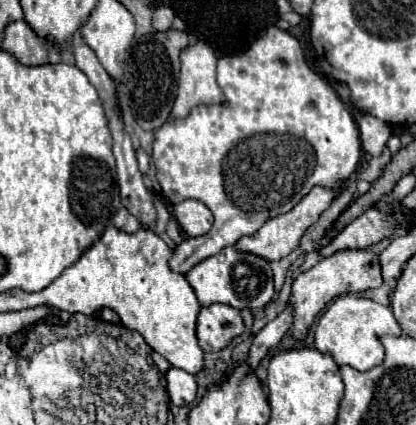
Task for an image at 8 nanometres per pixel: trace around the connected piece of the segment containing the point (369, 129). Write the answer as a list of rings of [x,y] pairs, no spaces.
[[[355,108],[355,122],[359,126],[363,150],[369,154],[381,154],[387,144],[387,138],[391,136],[389,124],[381,122],[379,118],[375,118],[371,114],[363,114],[357,108]]]

